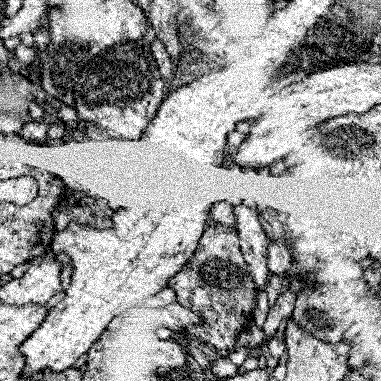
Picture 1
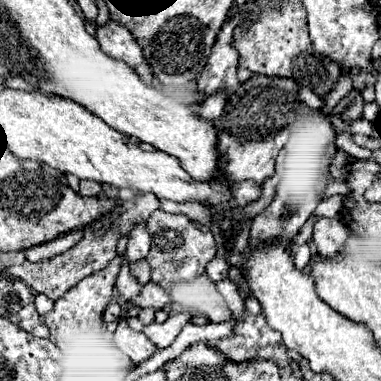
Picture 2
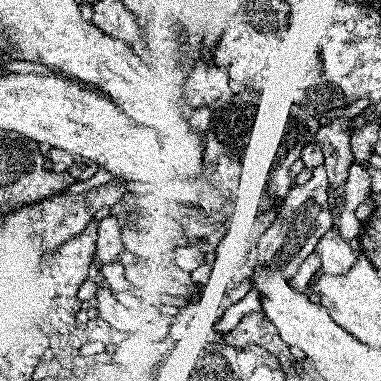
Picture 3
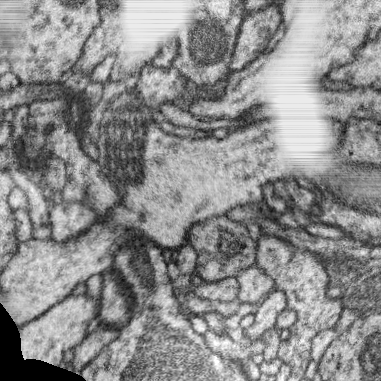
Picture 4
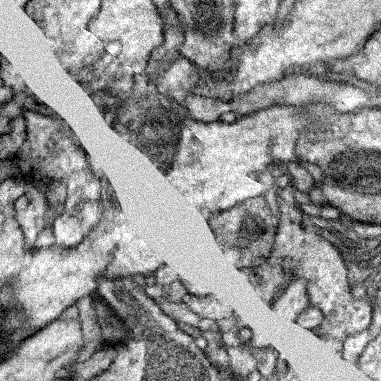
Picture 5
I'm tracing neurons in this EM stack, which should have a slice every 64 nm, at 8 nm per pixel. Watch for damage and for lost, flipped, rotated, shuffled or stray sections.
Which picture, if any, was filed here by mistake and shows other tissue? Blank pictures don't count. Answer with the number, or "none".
none

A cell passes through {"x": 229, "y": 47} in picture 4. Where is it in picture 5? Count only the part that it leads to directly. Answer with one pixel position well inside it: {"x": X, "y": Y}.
{"x": 205, "y": 0}

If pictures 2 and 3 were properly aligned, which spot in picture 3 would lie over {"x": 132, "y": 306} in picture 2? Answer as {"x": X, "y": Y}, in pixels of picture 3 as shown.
{"x": 114, "y": 281}

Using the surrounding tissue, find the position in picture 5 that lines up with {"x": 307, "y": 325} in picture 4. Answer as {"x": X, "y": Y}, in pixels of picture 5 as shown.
{"x": 335, "y": 324}

